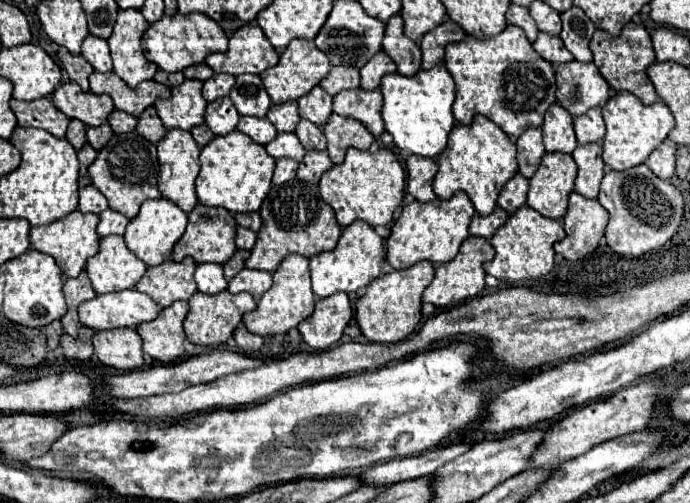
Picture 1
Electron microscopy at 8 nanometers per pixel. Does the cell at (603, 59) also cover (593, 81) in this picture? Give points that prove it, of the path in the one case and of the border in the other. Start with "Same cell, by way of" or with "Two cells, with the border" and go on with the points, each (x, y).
Two cells, with the border (593, 62), (611, 88)

